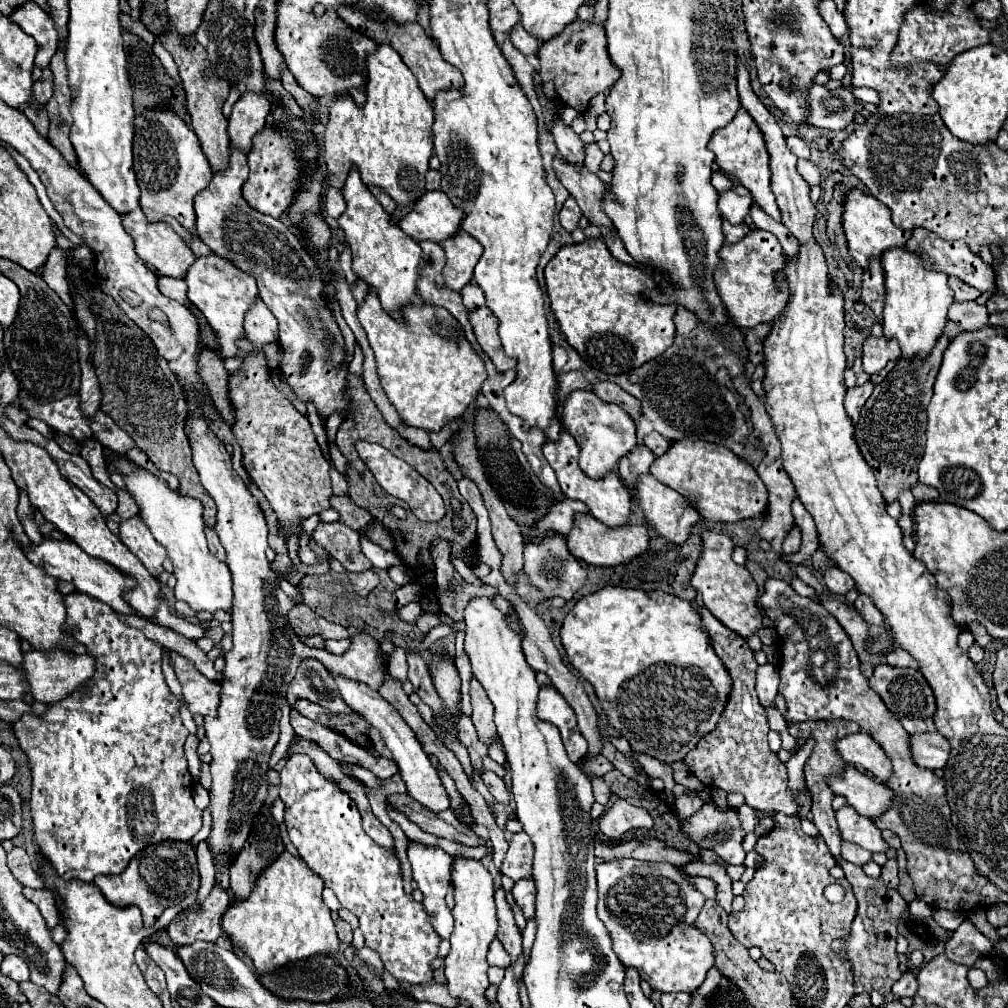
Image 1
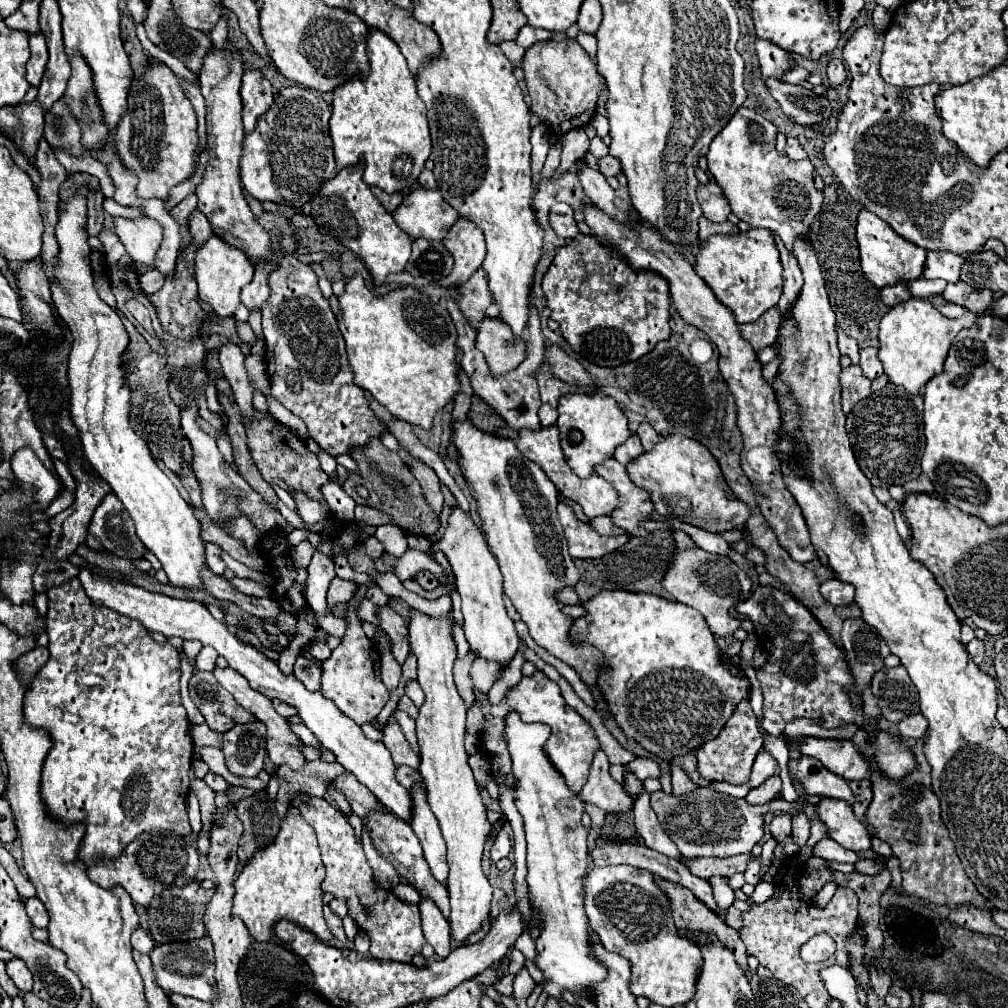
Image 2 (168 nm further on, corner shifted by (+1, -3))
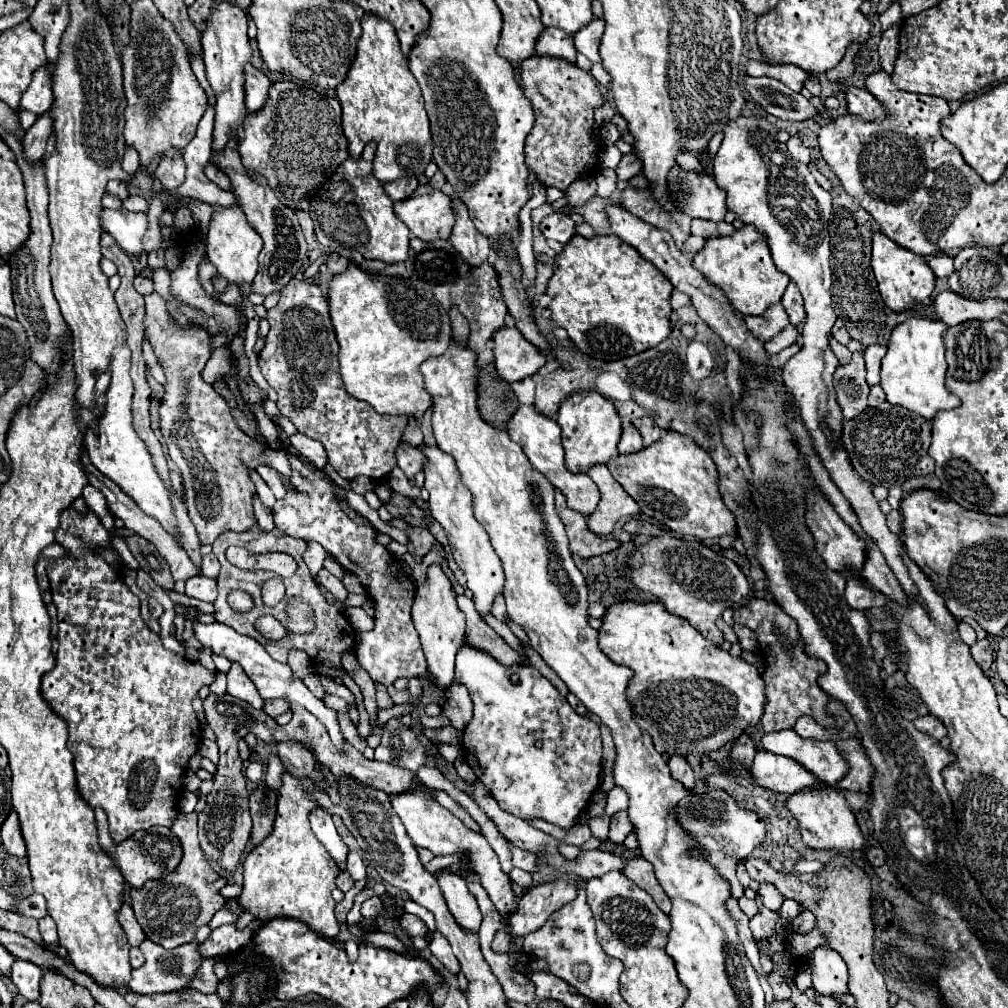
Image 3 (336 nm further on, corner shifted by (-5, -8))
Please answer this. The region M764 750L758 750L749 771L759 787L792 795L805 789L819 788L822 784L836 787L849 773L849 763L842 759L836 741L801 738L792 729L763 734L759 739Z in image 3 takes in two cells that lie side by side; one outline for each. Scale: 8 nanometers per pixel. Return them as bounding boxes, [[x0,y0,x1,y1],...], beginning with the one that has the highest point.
[[759,729,849,787],[749,750,821,795]]

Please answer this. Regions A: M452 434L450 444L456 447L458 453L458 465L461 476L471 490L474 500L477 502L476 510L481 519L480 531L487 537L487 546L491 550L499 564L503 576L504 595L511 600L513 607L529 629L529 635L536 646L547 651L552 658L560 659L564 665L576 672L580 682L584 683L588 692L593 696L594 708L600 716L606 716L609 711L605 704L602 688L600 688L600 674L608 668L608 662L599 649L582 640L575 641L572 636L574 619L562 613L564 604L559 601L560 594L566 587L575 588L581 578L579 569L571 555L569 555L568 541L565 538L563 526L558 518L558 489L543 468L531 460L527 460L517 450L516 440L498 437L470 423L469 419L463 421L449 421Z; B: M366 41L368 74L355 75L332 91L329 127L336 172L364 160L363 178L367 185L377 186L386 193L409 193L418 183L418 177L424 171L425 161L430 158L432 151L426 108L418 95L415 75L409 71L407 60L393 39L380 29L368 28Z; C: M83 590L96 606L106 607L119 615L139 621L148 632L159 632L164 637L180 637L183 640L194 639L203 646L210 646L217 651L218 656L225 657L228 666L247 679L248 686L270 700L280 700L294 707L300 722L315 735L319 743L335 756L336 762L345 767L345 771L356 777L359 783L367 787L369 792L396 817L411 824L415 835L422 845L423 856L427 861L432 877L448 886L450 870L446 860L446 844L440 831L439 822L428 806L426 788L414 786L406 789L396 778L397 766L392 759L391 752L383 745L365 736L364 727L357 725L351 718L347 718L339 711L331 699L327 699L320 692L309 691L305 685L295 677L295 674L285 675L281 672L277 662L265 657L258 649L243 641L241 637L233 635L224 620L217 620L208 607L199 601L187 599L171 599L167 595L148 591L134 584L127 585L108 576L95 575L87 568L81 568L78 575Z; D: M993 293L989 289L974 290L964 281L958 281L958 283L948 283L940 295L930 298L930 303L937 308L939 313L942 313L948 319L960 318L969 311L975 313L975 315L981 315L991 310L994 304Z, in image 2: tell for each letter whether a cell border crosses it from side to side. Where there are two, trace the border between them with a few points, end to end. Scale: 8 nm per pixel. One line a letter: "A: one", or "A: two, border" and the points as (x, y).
A: one
B: one
C: two, border (410, 789), (412, 800), (412, 817), (410, 822)
D: two, border (940, 296), (947, 301), (959, 304), (966, 311)

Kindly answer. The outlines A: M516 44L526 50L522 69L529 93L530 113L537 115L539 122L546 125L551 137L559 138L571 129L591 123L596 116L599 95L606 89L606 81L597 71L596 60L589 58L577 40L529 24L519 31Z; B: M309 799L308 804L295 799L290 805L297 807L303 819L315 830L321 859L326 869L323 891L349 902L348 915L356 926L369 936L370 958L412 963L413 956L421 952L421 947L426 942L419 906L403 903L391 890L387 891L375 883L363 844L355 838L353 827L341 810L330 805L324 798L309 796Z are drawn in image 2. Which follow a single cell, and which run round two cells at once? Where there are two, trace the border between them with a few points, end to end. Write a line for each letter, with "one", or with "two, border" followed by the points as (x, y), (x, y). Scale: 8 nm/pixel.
A: two, border (554, 35), (547, 40), (534, 43), (526, 50)
B: one

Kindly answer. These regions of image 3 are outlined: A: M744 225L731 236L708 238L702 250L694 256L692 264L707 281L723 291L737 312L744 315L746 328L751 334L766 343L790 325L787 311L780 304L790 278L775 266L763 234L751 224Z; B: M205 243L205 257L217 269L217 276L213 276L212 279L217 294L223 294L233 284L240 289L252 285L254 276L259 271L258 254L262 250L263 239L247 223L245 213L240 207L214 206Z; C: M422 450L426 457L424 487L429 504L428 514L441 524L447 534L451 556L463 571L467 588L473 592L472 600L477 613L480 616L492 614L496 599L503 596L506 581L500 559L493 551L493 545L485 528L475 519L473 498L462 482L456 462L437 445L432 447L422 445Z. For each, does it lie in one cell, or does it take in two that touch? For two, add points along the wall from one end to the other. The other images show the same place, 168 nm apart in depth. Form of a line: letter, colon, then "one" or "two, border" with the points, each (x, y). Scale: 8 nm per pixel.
A: two, border (779, 303), (774, 303), (763, 313), (744, 315)
B: one
C: one

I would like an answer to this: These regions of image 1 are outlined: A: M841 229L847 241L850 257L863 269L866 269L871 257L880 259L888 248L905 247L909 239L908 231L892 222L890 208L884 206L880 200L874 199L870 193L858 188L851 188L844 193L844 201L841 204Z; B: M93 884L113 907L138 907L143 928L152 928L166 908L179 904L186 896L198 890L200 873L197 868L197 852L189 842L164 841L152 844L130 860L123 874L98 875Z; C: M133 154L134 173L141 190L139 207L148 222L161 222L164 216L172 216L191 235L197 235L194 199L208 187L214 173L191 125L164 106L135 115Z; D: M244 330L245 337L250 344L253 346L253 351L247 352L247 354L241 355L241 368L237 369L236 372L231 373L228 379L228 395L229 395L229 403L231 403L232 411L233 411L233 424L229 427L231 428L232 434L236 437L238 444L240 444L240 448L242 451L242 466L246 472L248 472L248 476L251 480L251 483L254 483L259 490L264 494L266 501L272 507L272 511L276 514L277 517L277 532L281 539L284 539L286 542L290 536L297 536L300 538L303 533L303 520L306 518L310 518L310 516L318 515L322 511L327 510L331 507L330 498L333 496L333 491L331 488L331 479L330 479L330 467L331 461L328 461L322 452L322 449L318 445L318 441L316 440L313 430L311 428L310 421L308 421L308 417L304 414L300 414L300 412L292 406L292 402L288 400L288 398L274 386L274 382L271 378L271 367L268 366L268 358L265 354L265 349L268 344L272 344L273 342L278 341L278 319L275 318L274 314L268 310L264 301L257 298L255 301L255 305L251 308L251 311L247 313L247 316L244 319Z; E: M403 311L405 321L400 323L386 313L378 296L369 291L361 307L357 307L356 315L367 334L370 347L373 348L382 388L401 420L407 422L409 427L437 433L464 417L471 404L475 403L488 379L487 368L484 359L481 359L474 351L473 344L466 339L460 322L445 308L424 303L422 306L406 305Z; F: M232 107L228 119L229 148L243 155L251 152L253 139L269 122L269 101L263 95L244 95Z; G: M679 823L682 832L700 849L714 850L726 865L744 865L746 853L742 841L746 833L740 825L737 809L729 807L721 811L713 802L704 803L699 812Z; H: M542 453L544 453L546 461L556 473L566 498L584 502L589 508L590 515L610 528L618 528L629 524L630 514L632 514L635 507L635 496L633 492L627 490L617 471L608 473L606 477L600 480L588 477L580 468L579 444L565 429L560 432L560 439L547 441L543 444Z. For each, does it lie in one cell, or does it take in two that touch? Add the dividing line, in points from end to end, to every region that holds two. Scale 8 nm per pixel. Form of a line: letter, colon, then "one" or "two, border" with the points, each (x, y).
A: one
B: one
C: one
D: one
E: one
F: one
G: one
H: one

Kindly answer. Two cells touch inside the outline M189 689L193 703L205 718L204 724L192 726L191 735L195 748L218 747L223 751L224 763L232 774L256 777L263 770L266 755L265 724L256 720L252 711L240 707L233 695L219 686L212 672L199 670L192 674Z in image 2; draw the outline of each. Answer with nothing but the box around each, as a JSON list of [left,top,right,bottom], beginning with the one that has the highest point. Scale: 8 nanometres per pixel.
[[190,671,256,734],[191,720,267,778]]

